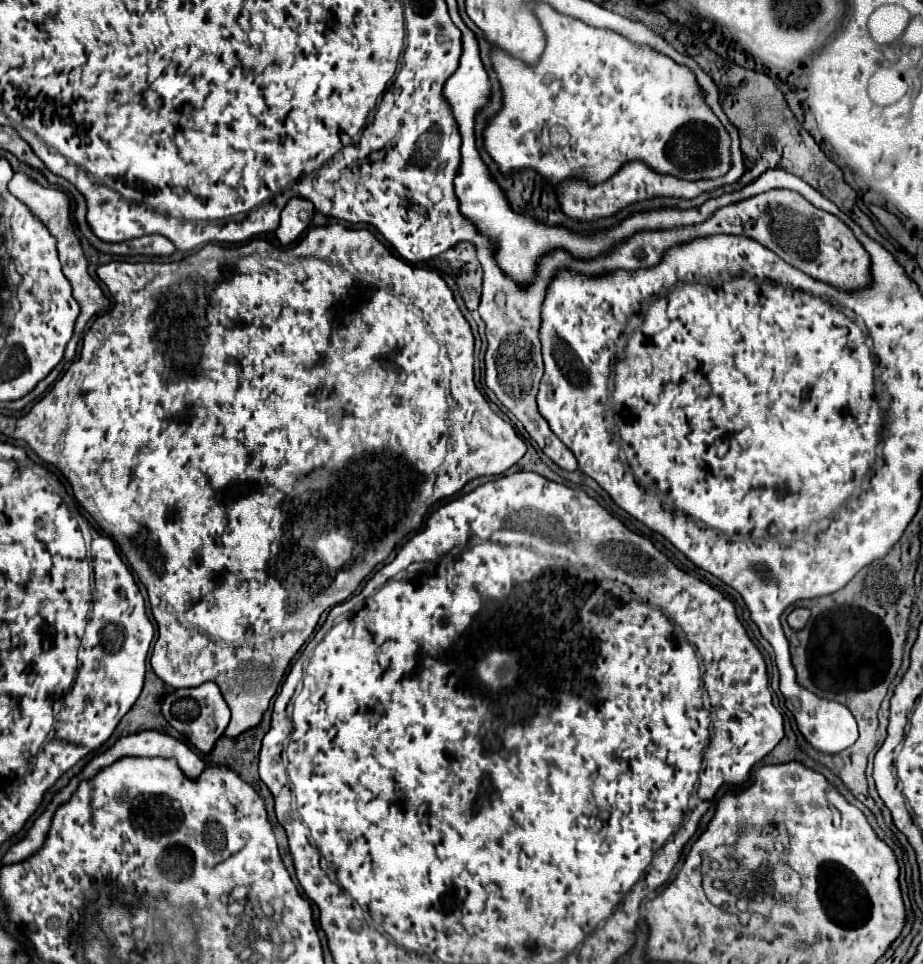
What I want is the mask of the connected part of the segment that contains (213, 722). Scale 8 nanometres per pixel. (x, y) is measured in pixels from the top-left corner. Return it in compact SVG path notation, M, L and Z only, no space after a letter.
M203 683L199 687L177 689L169 693L161 703L161 713L171 727L175 727L191 745L203 753L209 753L213 749L213 743L223 735L229 723L229 707L215 683Z

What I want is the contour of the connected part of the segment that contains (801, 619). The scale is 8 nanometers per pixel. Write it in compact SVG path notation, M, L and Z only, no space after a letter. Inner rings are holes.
M797 607L797 609L793 609L791 613L789 613L789 617L787 617L787 621L789 621L789 625L791 625L791 629L795 629L795 631L799 631L799 629L803 629L805 627L805 623L809 621L809 609L803 609L803 607Z

